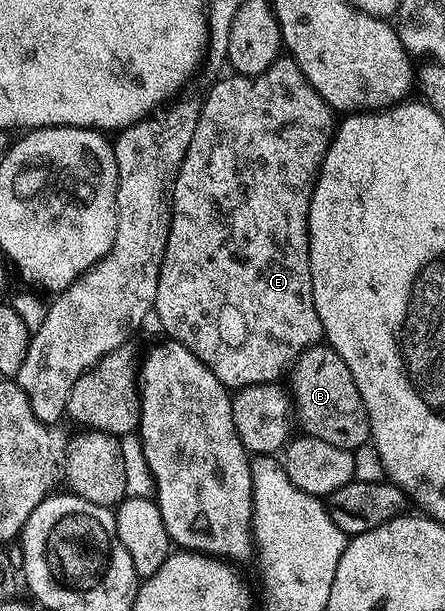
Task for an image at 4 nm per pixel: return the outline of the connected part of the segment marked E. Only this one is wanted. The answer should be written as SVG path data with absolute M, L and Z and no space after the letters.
M290 57L275 59L266 69L257 75L229 74L229 79L220 79L208 91L204 104L199 104L198 125L194 125L194 137L186 149L186 157L176 174L172 186L172 224L166 241L166 249L158 277L158 297L154 308L155 318L160 318L160 327L167 338L174 343L181 343L198 361L202 361L229 389L254 386L259 383L275 384L279 375L289 370L297 357L307 347L317 346L324 339L324 326L318 321L314 309L314 293L310 277L310 253L308 252L308 214L310 201L316 188L316 177L326 157L326 149L332 144L332 136L338 126L337 116L331 105L324 100L306 81L302 69Z

